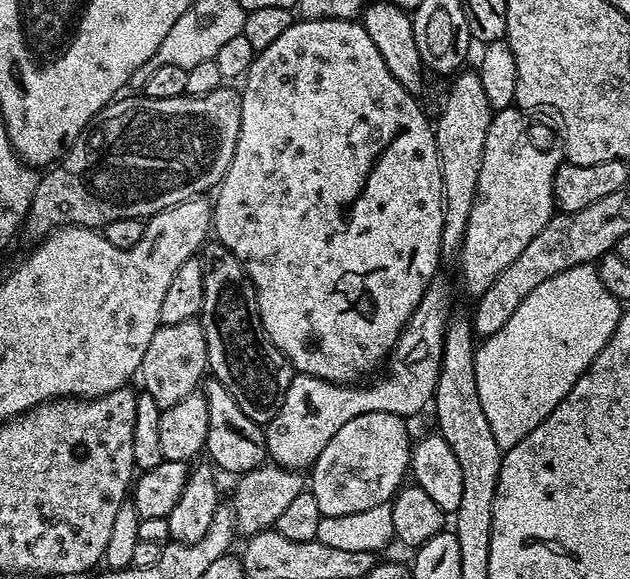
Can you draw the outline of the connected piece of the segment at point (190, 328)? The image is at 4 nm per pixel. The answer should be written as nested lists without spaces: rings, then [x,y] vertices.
[[[200,320],[161,325],[155,335],[151,335],[151,343],[147,343],[147,355],[143,355],[139,381],[145,384],[144,392],[149,393],[151,399],[155,399],[157,406],[164,411],[181,399],[187,399],[187,395],[198,392],[206,376],[208,364],[205,332]]]

